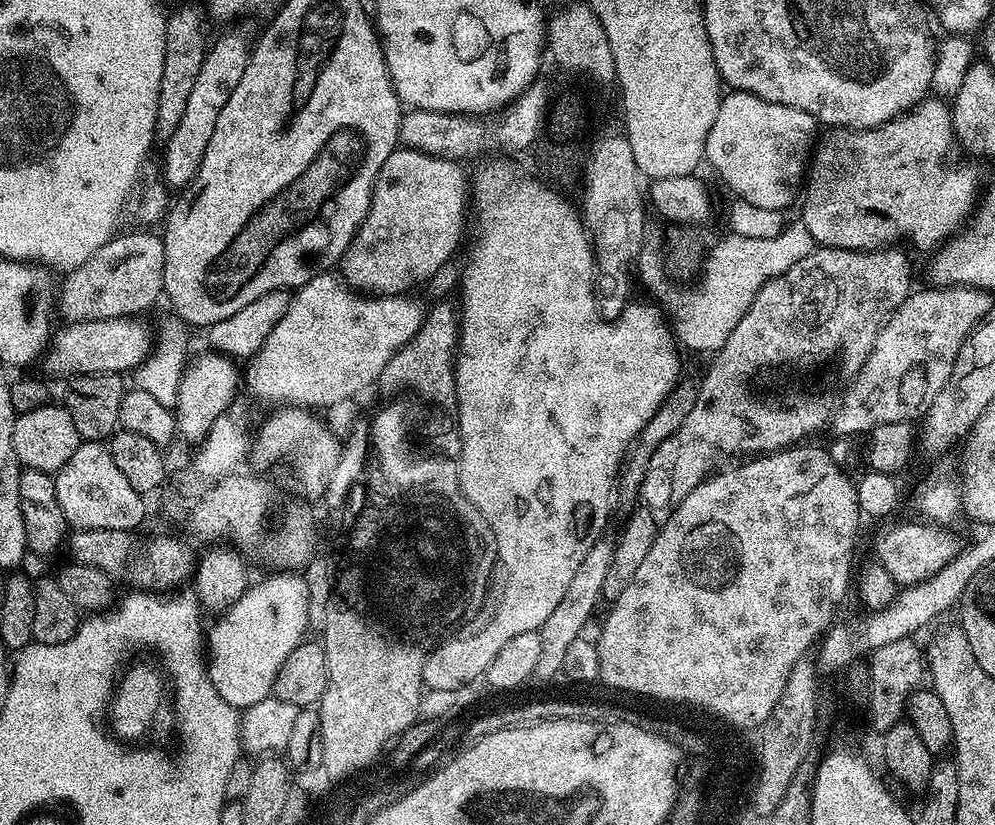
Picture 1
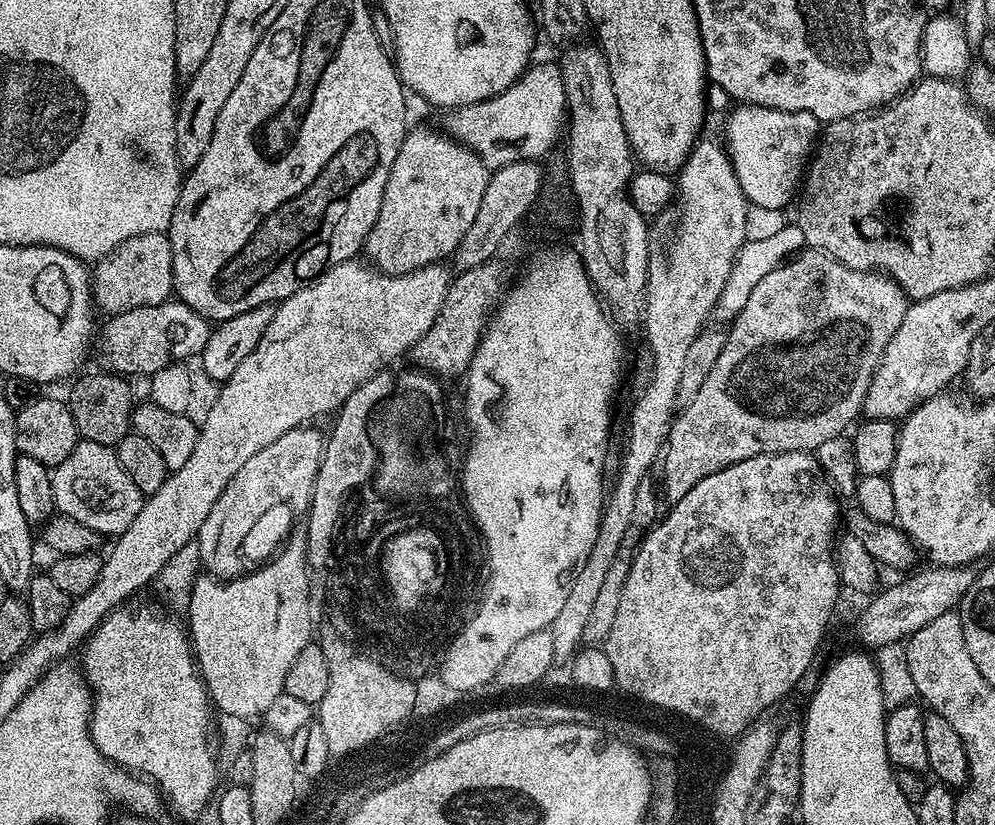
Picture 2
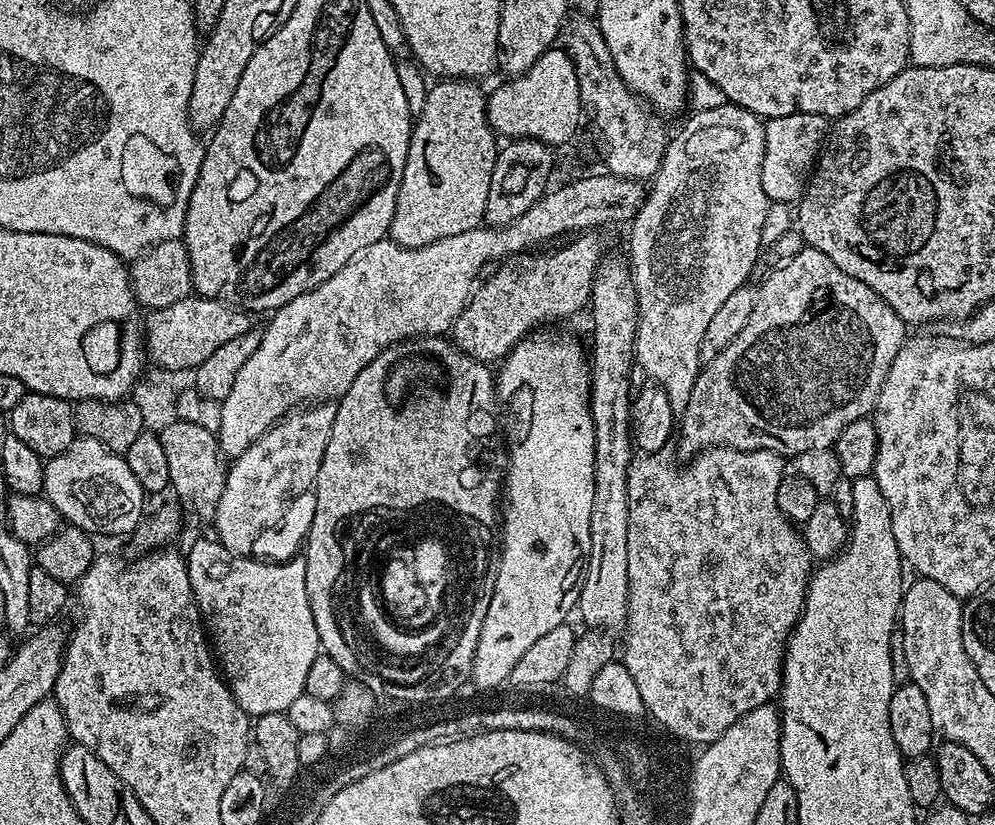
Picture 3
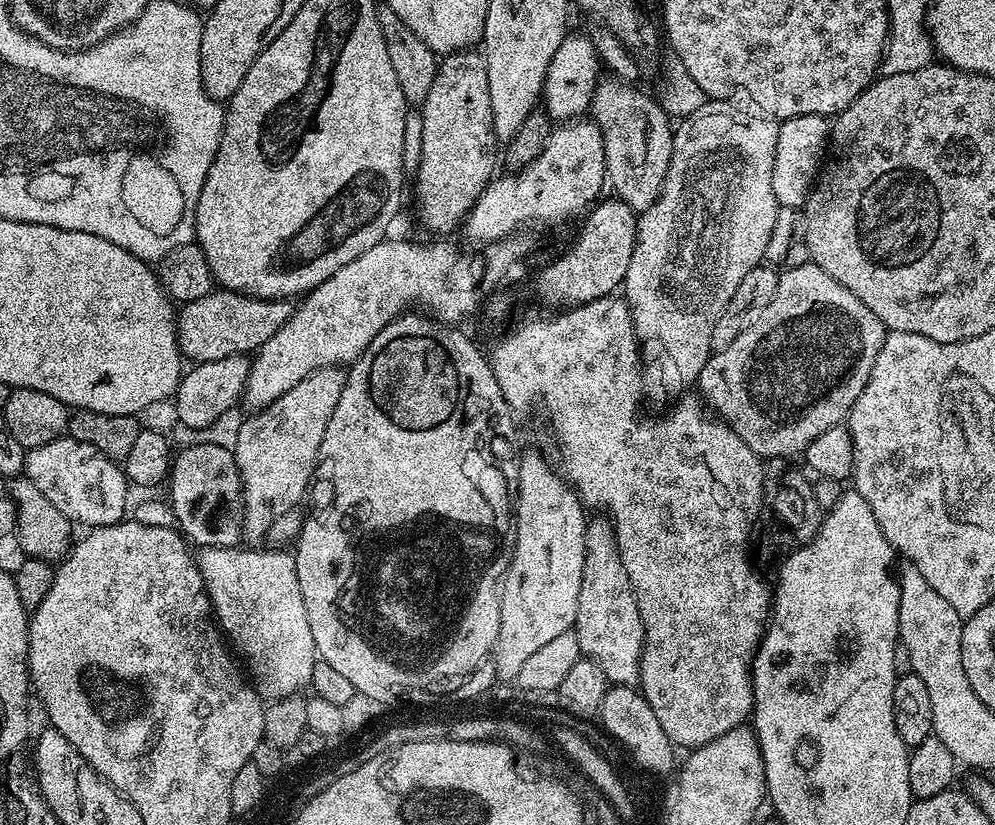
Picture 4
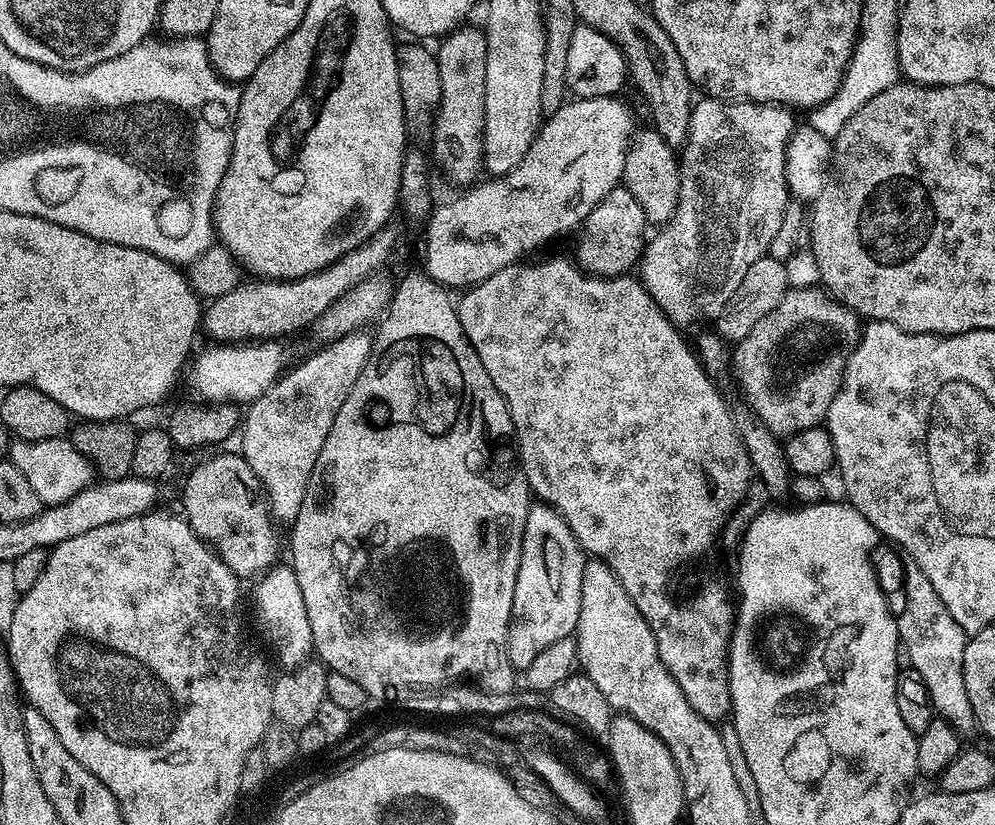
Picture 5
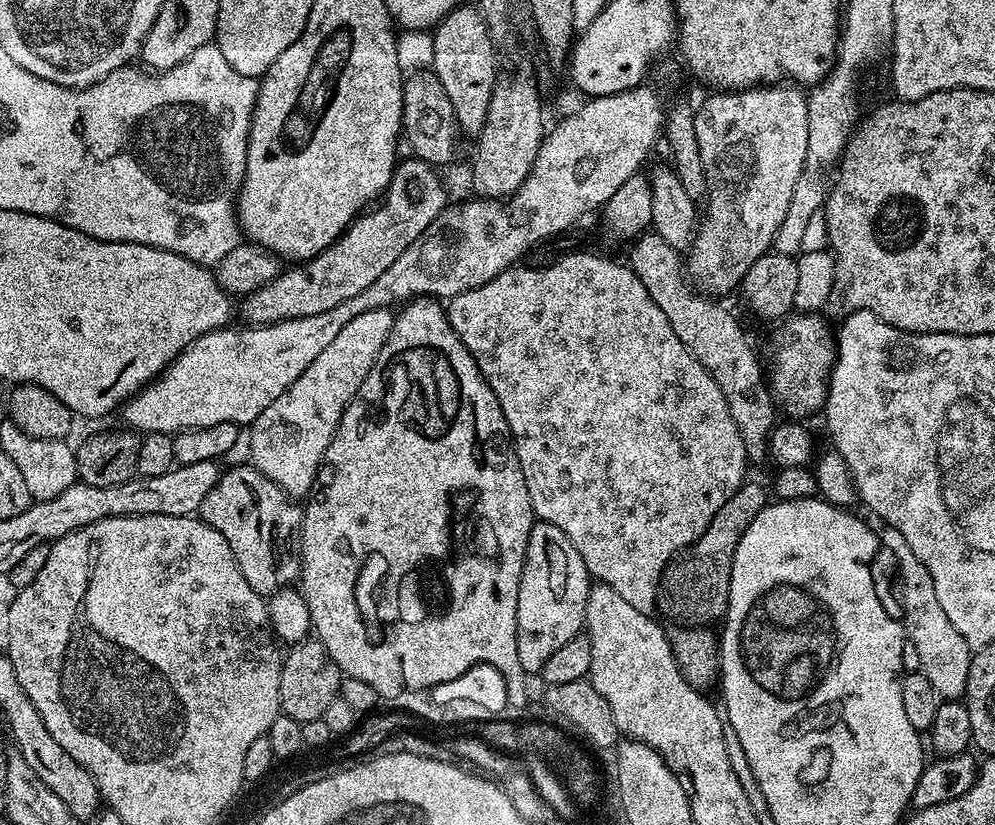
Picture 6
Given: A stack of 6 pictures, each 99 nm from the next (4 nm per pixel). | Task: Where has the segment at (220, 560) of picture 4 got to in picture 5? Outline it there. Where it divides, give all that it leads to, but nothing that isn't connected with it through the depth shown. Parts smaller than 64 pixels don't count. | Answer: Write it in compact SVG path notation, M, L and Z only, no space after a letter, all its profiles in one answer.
M278 564L265 571L254 592L254 614L258 628L285 669L292 670L305 663L313 653L313 635L306 615L306 604L297 576L289 565Z

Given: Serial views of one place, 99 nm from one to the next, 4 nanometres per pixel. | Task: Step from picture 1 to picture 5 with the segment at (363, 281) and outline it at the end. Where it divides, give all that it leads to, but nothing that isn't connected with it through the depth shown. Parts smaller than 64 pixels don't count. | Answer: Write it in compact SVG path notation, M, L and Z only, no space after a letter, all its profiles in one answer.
M461 26L448 33L439 41L440 48L435 49L438 62L438 74L442 74L442 94L440 105L436 107L436 118L432 121L430 141L431 155L435 163L456 184L472 186L481 179L484 168L484 123L486 122L486 38L479 27Z

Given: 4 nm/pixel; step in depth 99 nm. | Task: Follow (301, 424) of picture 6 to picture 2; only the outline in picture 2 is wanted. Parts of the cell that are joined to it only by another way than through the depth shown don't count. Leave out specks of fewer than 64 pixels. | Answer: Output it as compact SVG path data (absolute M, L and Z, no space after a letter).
M301 426L290 430L278 442L270 442L270 446L262 446L254 458L249 458L230 478L228 485L218 494L218 502L214 502L213 513L221 516L218 527L228 540L241 543L254 523L270 512L275 505L288 504L295 510L307 509L312 503L312 491L320 462L324 458L326 440L316 426Z

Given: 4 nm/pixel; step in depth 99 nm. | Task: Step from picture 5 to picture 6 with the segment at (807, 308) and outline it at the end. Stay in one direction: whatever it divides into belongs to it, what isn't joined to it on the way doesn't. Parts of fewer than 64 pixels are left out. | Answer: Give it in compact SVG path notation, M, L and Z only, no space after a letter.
M792 314L783 322L775 325L776 333L768 340L768 366L766 362L766 385L773 401L781 409L789 412L789 417L804 418L821 411L828 397L828 377L836 360L836 342L834 332L820 314Z

